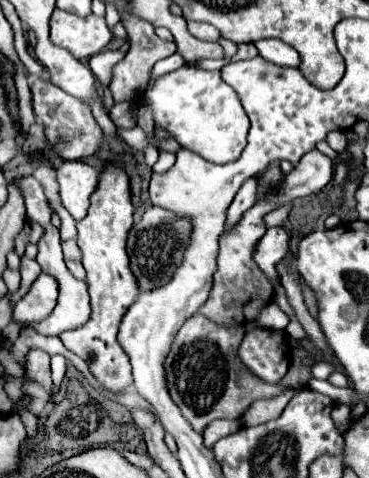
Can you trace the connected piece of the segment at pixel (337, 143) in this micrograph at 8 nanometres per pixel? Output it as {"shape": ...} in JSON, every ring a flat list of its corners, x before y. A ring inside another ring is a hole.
{"shape":[[335,130,335,132,329,132,329,136,327,136,327,144,337,152,337,154,341,154,343,150,345,150,345,144,347,144,347,140,345,140,345,134,341,132,341,130]]}

